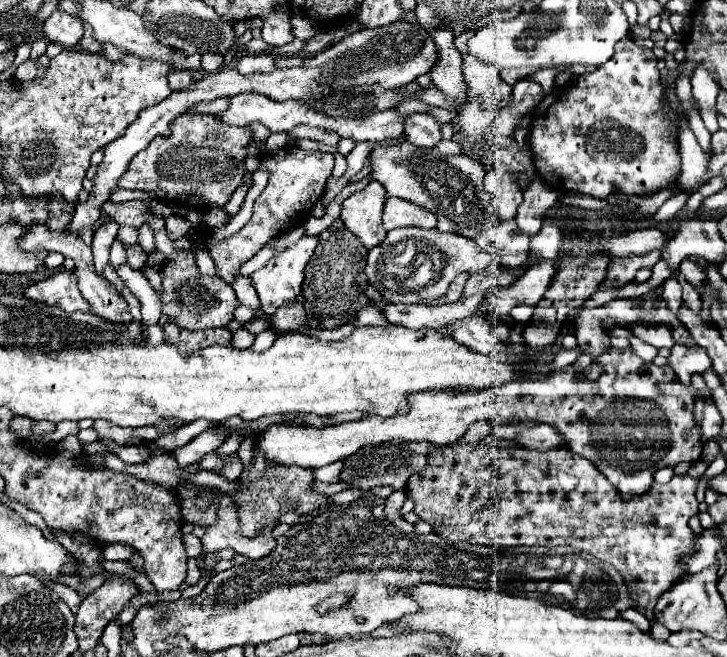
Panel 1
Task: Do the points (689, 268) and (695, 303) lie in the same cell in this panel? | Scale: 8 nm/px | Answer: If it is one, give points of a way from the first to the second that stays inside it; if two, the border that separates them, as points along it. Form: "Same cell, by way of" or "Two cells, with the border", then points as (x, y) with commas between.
Two cells, with the border (679, 269), (686, 276), (686, 279), (690, 281), (692, 285), (695, 285), (697, 287), (697, 290), (700, 292)

